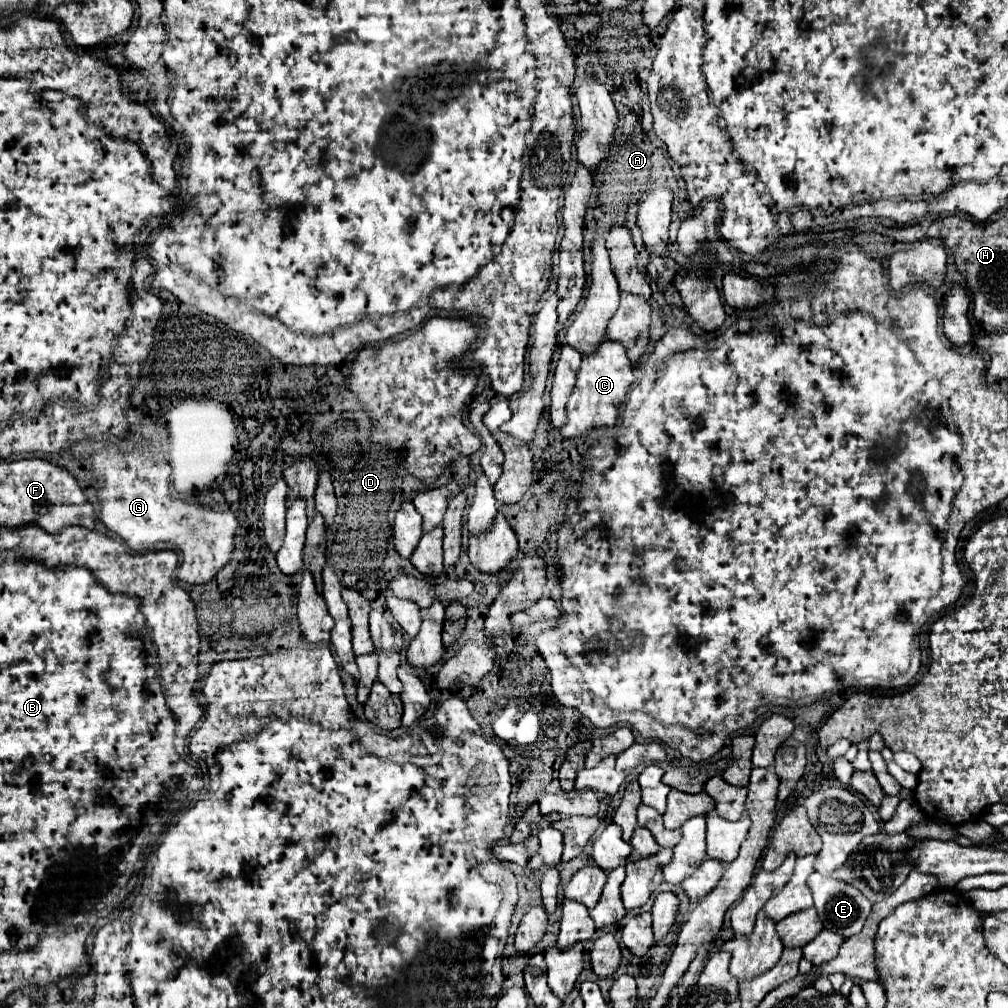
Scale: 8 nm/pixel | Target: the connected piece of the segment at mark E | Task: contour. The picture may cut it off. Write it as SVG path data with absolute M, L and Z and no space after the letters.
M820 873L808 877L808 889L814 895L814 907L826 929L842 937L862 931L872 903L858 889Z

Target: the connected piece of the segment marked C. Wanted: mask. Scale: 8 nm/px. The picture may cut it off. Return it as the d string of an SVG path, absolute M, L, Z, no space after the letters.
M604 341L594 355L582 359L576 387L568 399L568 423L560 429L564 439L580 439L596 427L614 427L618 419L620 405L626 397L628 387L634 383L632 365L626 357L626 351L616 341Z

